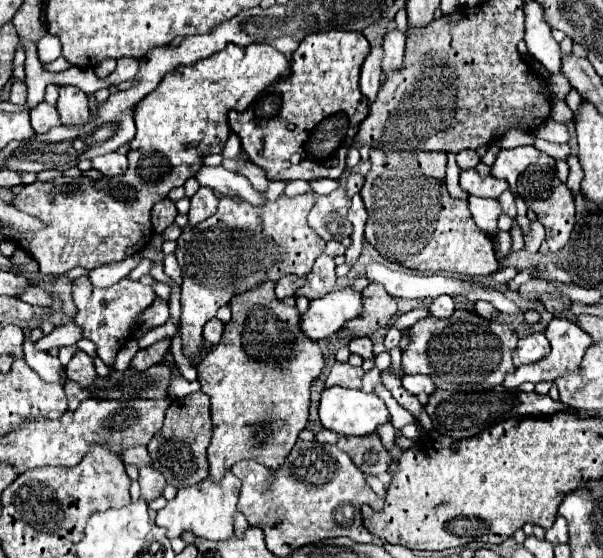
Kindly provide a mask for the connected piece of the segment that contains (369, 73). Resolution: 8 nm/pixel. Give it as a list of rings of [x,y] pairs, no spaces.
[[[373,46],[371,54],[367,56],[363,68],[361,68],[361,92],[367,96],[369,102],[375,102],[379,86],[381,86],[381,58],[383,58],[383,48]]]

